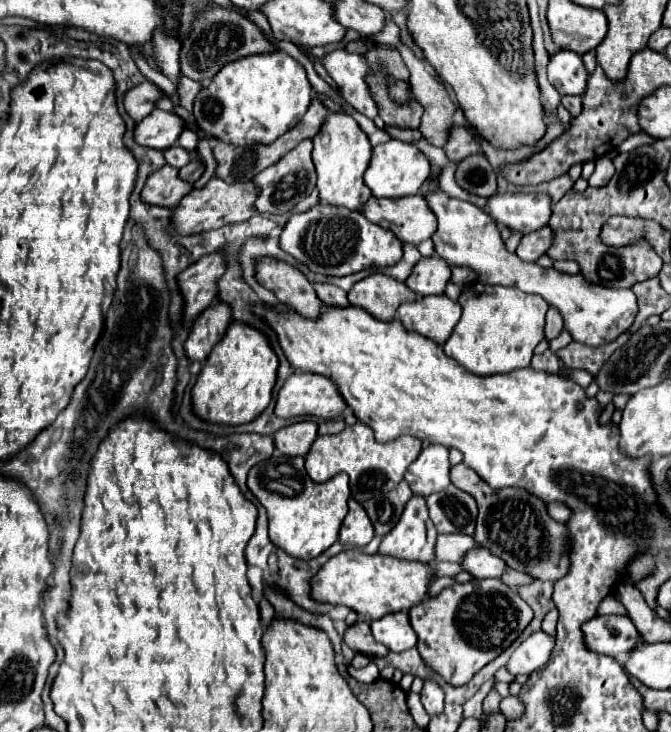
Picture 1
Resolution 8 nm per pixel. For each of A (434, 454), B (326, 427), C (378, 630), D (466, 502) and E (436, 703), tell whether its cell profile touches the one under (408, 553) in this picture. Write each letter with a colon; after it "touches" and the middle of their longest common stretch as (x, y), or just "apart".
A: touches (420, 494)
B: apart
C: apart
D: touches (427, 508)
E: apart

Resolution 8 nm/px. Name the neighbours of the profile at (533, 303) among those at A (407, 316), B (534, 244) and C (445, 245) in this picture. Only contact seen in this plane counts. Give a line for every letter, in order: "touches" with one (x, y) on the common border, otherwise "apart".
A: touches (456, 323)
B: apart
C: touches (522, 291)

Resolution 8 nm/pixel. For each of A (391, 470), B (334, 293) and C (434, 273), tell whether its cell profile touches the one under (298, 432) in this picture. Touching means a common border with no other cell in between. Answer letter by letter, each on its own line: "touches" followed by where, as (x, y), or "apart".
A: touches (311, 446)
B: apart
C: apart

